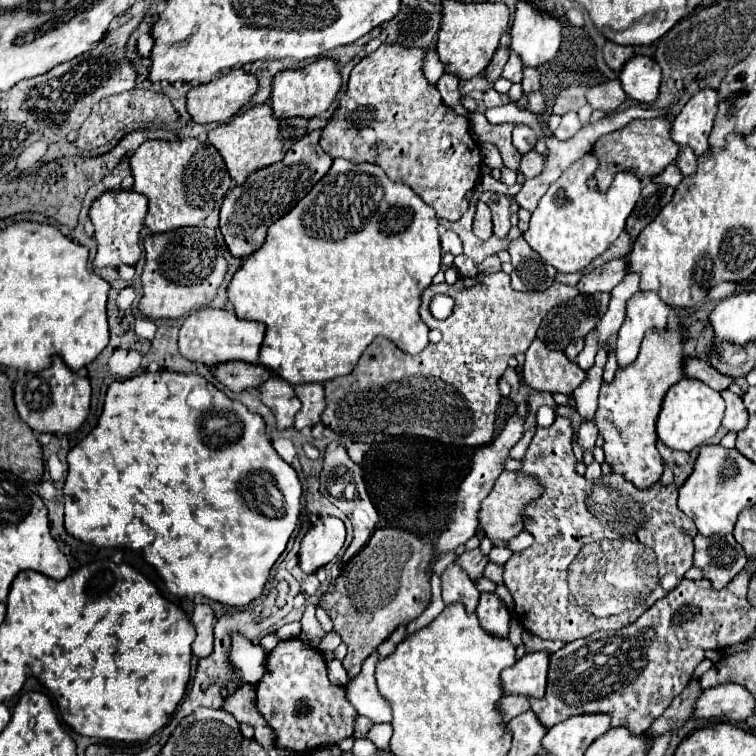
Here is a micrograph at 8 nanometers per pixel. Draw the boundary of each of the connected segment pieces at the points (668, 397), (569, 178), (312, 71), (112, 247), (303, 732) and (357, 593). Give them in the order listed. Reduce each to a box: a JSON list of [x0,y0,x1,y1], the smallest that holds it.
[[656,377,724,451],[524,153,642,273],[270,59,342,119],[90,191,148,269],[256,637,358,753],[320,527,434,679]]

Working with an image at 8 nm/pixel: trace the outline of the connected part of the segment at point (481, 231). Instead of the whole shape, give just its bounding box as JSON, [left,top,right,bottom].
[474,201,492,239]

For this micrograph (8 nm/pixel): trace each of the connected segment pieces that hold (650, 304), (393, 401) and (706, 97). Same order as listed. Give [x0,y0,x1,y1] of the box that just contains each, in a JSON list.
[[616,291,670,369],[322,275,578,447],[672,87,718,155]]

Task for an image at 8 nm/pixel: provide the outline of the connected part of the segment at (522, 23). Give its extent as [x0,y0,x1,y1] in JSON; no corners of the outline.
[510,1,562,67]

